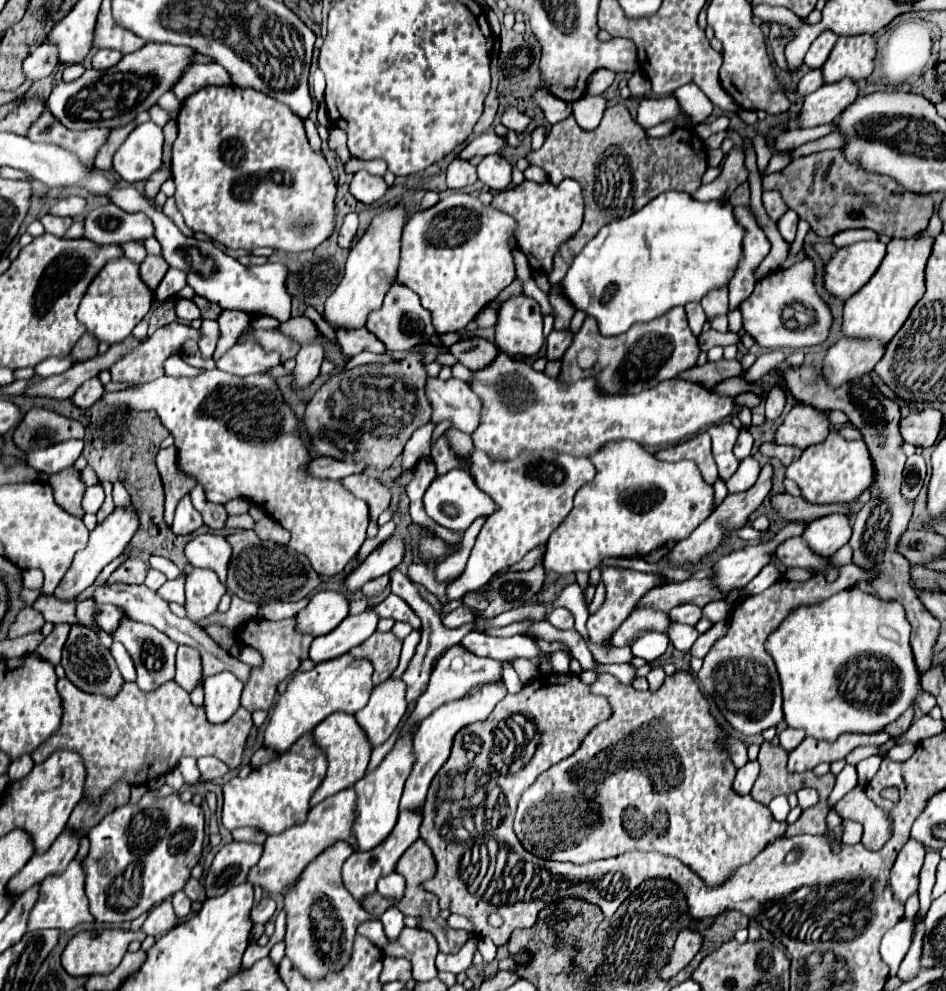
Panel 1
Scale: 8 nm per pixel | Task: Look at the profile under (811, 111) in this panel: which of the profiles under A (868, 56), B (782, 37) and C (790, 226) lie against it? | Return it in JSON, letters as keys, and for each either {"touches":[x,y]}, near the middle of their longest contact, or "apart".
{"A":{"touches":[841,79]},"B":"apart","C":"apart"}

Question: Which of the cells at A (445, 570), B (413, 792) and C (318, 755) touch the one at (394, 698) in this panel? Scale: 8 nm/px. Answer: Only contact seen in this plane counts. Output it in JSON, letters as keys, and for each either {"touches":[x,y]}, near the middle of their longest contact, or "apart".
{"A":"apart","B":"apart","C":"apart"}

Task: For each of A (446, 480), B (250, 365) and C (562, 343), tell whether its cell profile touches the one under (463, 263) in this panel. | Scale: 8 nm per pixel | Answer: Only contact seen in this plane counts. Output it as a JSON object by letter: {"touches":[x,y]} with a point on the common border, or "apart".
{"A":"apart","B":"apart","C":"apart"}

